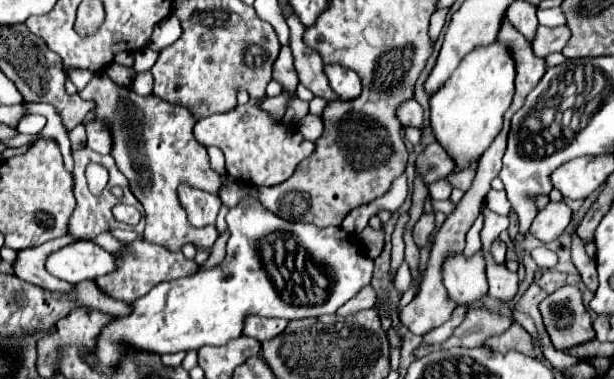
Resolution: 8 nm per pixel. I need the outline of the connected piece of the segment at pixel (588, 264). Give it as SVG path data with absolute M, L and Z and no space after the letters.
M576 231L572 233L572 263L576 265L576 269L582 275L584 285L594 293L598 289L598 273L596 273L596 263L594 259L590 259L584 251L584 243L578 239Z

